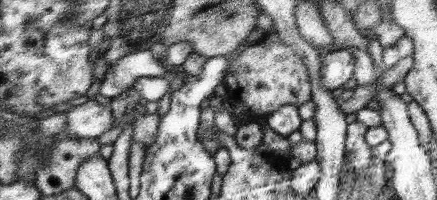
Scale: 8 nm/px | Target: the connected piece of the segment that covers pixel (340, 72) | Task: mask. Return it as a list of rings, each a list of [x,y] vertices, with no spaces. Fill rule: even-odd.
[[[336,48],[334,51],[324,53],[321,63],[321,84],[327,90],[343,87],[351,80],[355,68],[355,57],[349,49]]]

